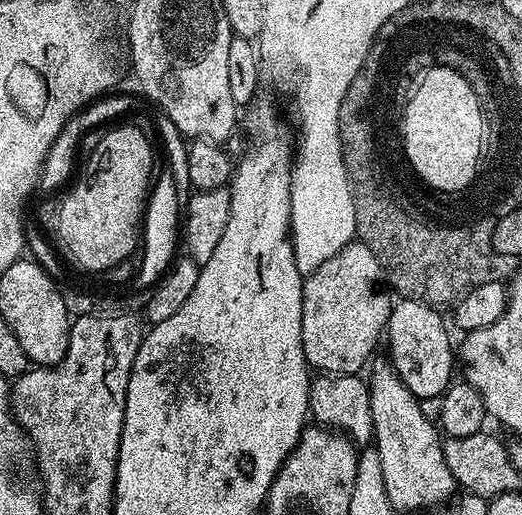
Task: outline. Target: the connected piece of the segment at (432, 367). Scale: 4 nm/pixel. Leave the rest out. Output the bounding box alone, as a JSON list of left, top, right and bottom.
[386,299,455,400]

